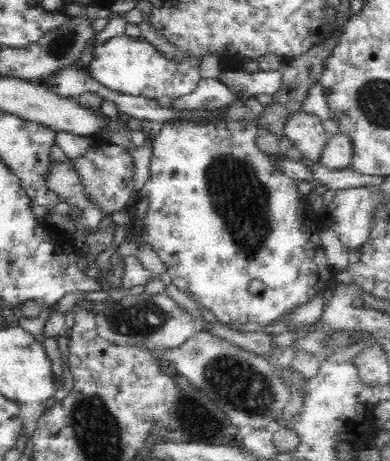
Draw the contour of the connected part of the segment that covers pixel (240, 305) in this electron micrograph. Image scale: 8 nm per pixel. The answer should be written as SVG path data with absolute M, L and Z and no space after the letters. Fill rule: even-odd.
M231 120L216 122L210 126L197 126L192 123L161 123L155 126L153 140L153 154L150 161L150 170L148 170L148 180L144 182L140 190L140 200L136 206L135 220L140 224L141 238L144 244L148 245L168 267L168 274L171 282L181 290L188 290L200 297L206 309L214 318L226 324L246 324L255 322L256 324L266 325L272 320L280 317L286 310L296 309L305 304L316 294L317 290L322 288L322 277L324 277L324 286L328 286L334 277L332 267L329 267L325 258L325 251L319 241L318 230L312 222L310 212L306 210L306 202L300 200L300 193L297 190L296 182L285 177L280 168L266 156L256 144L258 132L261 128L256 121L252 120ZM258 278L263 283L263 289L258 294L249 293L248 283Z

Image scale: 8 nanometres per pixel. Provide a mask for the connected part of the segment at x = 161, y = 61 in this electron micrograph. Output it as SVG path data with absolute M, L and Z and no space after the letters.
M124 34L110 37L101 45L98 44L86 71L95 84L112 94L147 99L166 95L178 98L190 94L196 88L201 79L199 64L200 61L189 57L178 63L170 61L154 46L144 41L143 37L133 39Z

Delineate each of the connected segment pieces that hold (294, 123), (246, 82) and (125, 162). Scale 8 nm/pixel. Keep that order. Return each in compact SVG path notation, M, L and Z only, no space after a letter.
M298 111L292 114L292 118L290 118L288 124L286 124L286 136L306 158L316 162L330 134L324 130L322 121L317 116L311 113L300 113L300 111Z
M282 68L269 71L260 69L250 76L243 74L242 70L223 72L219 80L230 87L232 85L238 85L238 89L246 87L248 96L256 96L258 93L273 96L284 86L284 71Z
M91 144L83 153L72 160L76 177L80 181L80 193L88 205L94 205L102 216L111 215L124 208L126 200L134 192L136 168L130 151L122 145Z

